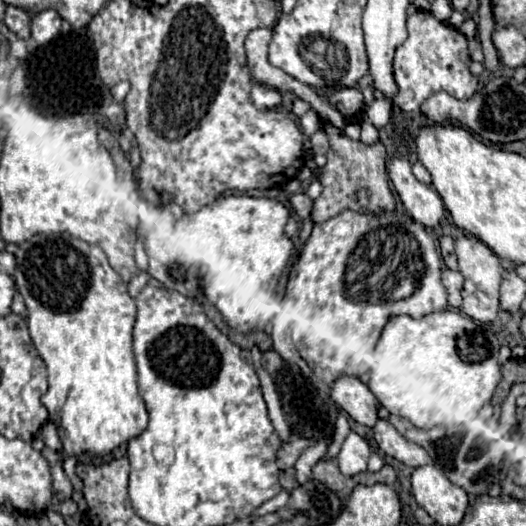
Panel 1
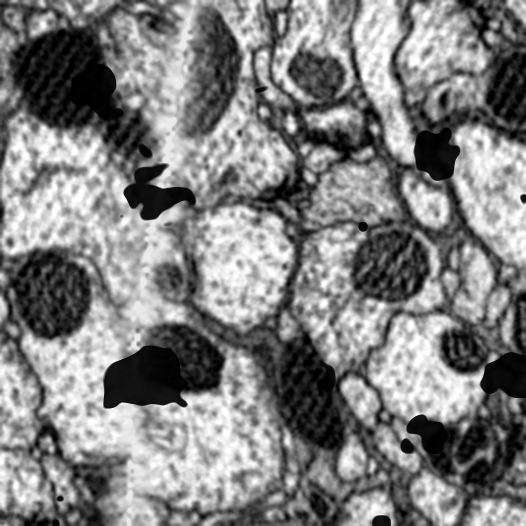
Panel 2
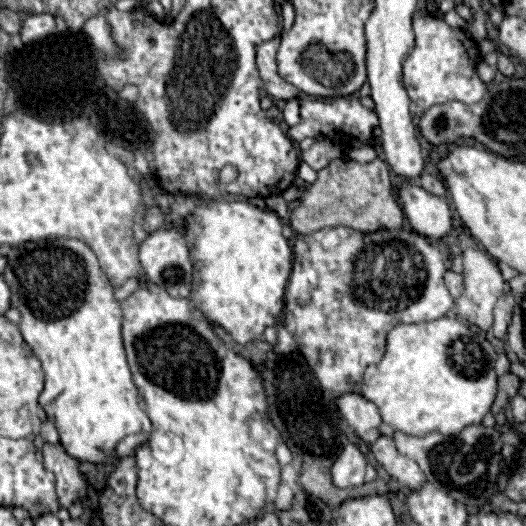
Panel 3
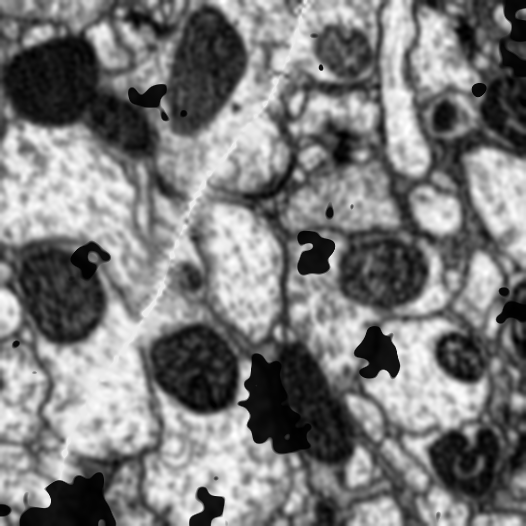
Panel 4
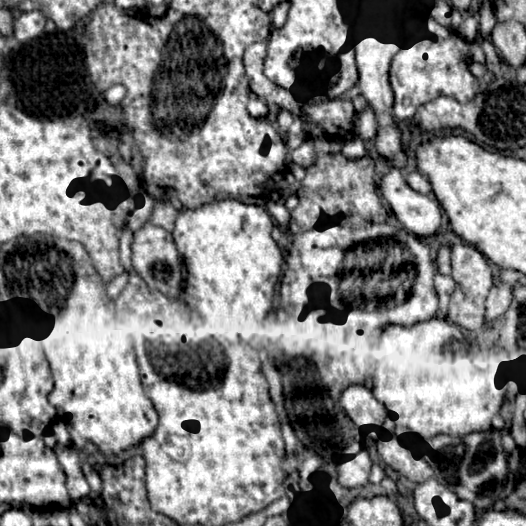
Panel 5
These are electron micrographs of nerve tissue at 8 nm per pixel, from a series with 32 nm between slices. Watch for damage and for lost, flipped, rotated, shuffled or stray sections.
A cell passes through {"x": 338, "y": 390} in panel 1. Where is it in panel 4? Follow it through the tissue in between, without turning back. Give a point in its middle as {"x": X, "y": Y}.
{"x": 365, "y": 412}

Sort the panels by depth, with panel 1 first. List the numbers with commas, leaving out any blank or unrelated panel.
1, 5, 2, 3, 4

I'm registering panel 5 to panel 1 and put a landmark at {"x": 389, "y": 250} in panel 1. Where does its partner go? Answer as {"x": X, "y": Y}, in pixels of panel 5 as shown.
{"x": 378, "y": 260}

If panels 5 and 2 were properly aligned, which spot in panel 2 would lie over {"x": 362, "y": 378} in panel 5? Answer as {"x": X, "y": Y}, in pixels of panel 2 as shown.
{"x": 356, "y": 364}

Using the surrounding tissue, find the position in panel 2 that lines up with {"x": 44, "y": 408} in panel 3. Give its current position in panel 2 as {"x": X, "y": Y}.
{"x": 42, "y": 421}

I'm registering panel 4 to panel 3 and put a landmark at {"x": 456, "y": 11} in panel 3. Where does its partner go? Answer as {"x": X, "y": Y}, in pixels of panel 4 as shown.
{"x": 453, "y": 0}

